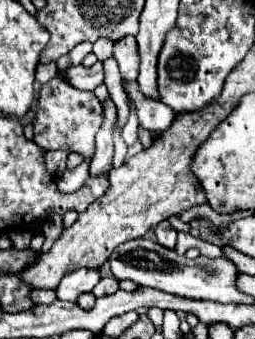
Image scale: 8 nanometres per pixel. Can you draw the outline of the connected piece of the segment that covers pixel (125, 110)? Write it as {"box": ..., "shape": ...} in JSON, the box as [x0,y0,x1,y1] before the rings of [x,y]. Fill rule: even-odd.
{"box":[105,57,129,133],"shape":[[[111,57],[107,59],[105,63],[105,85],[109,89],[109,95],[113,99],[113,103],[117,105],[117,111],[119,111],[119,121],[117,121],[117,129],[119,133],[123,131],[125,123],[127,123],[127,117],[129,117],[129,103],[127,103],[127,95],[121,87],[121,75],[119,75],[119,67],[117,67],[117,61]]]}

